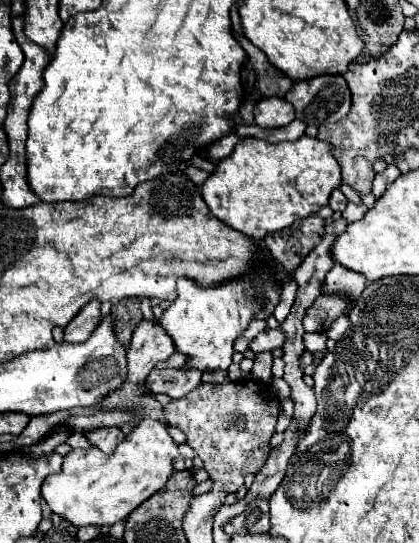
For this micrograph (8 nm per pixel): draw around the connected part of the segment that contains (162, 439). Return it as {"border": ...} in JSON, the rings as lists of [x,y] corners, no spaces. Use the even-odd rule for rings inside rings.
{"border":[[[147,419],[141,421],[119,445],[113,453],[103,453],[101,449],[89,447],[89,449],[73,449],[65,461],[63,461],[63,469],[61,473],[49,475],[43,481],[41,493],[45,497],[45,501],[49,503],[51,511],[65,517],[69,523],[83,527],[83,525],[113,525],[117,521],[123,521],[135,507],[139,507],[143,501],[147,501],[151,495],[155,495],[159,489],[163,489],[163,485],[167,483],[167,479],[173,473],[173,459],[177,459],[179,447],[177,443],[171,439],[169,435],[169,425],[163,421],[155,421],[155,419]]]}

